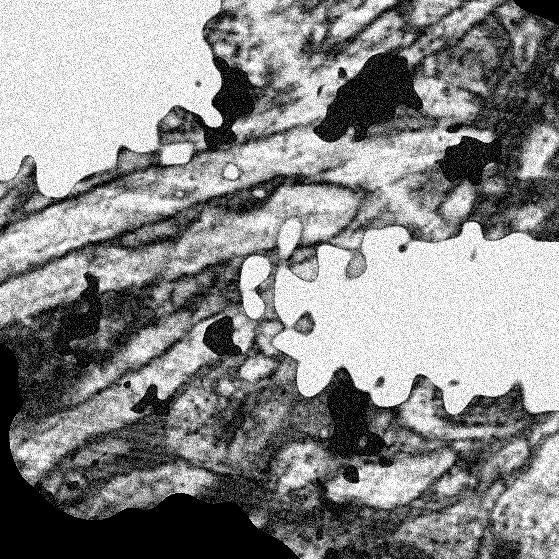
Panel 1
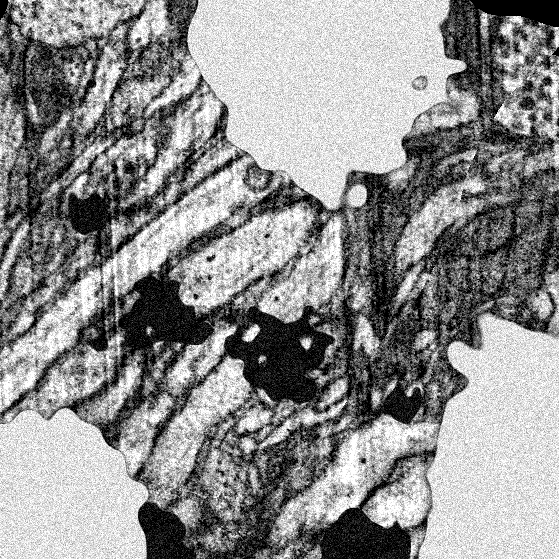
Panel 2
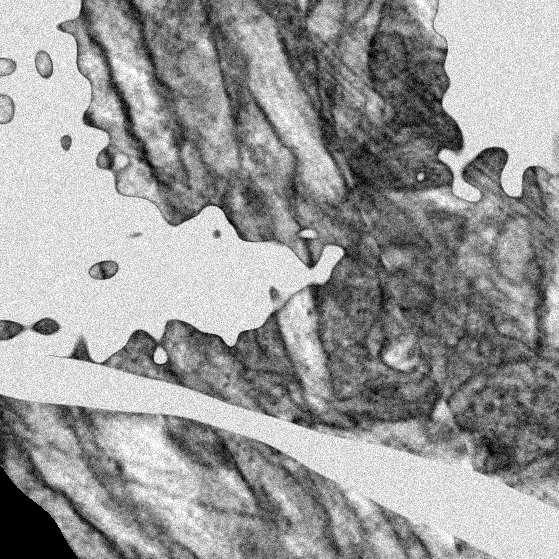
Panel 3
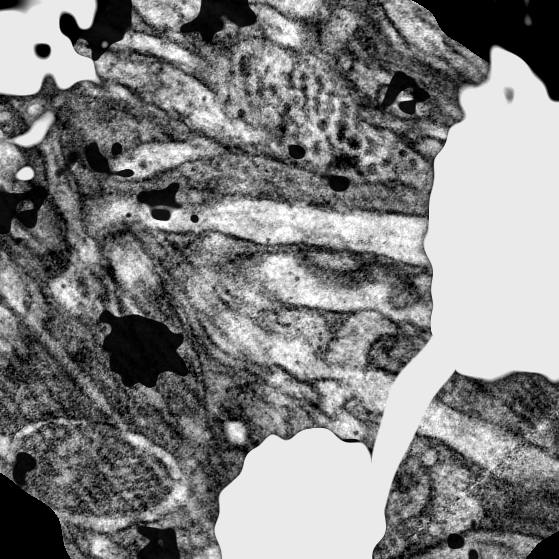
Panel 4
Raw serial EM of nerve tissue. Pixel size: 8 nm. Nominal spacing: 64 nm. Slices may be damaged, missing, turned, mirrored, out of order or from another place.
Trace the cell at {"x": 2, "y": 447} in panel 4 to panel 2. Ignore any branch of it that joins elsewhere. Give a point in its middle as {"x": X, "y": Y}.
{"x": 539, "y": 304}

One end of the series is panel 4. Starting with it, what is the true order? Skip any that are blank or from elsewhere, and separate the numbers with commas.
4, 1, 2, 3

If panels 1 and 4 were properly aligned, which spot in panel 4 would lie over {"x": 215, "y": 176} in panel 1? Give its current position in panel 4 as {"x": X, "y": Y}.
{"x": 367, "y": 234}

